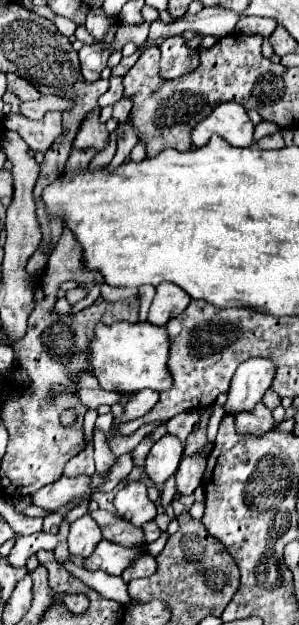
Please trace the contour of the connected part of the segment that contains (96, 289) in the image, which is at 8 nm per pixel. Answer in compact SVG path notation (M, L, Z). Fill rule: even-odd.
M94 285L94 287L90 289L90 293L86 295L86 299L82 299L82 301L78 301L78 303L72 305L72 311L70 311L70 313L78 313L78 311L90 307L90 305L98 299L98 295L100 295L100 285Z

